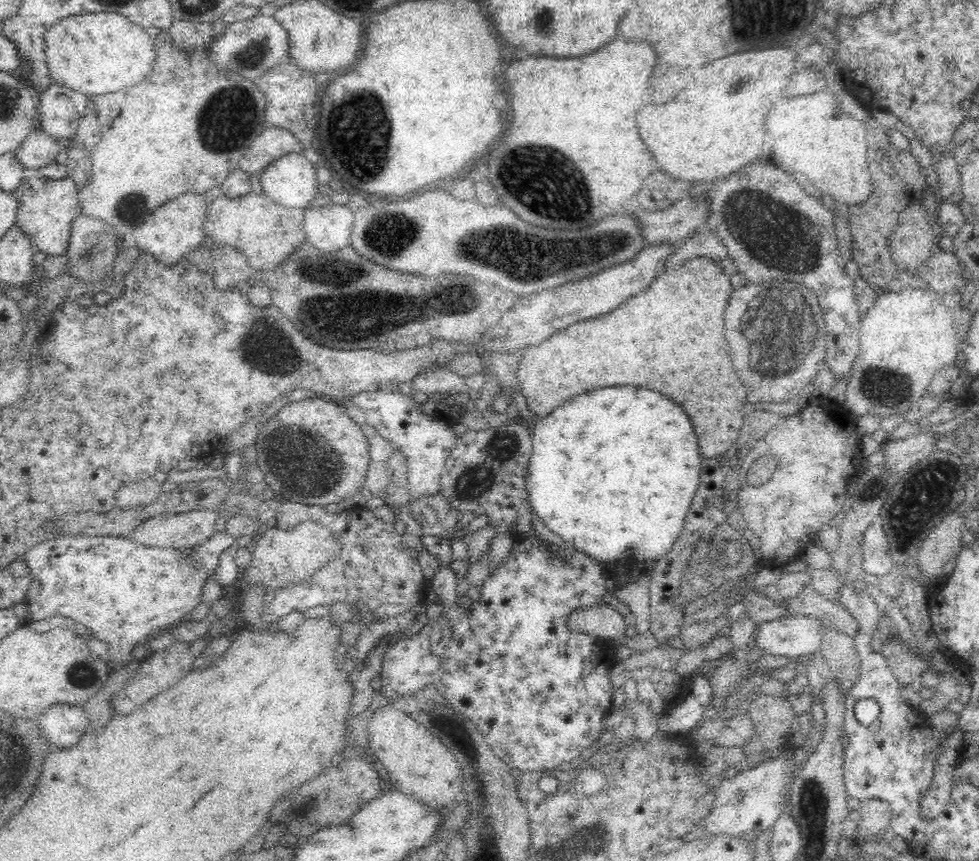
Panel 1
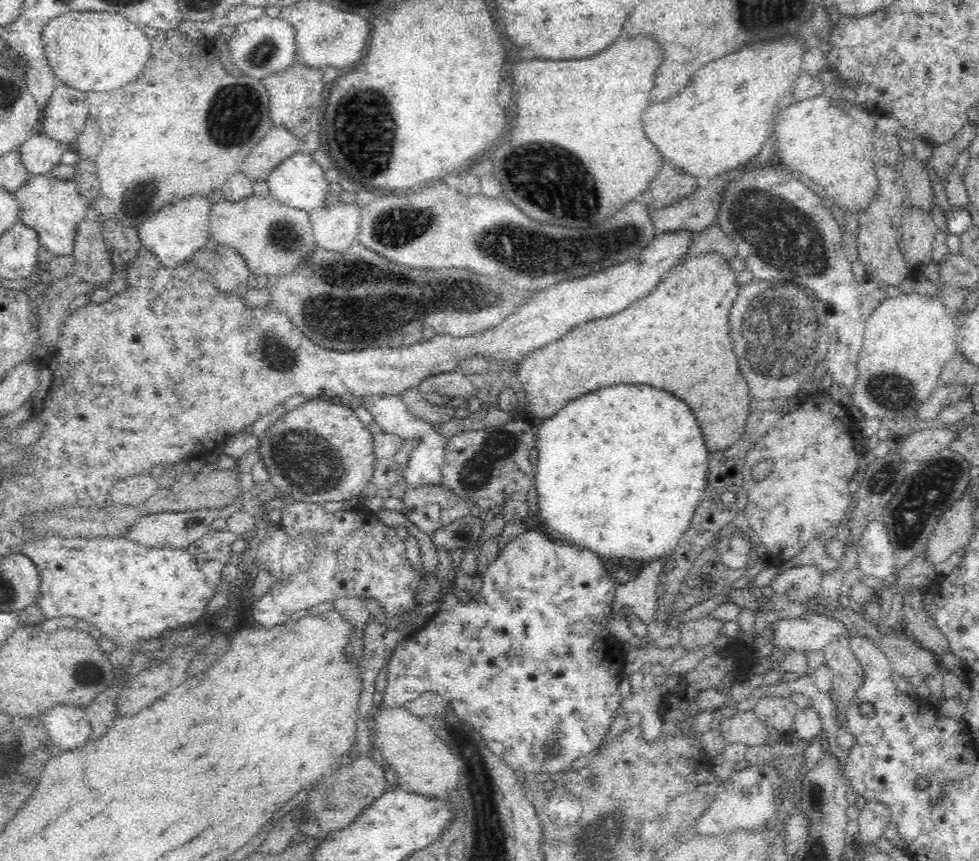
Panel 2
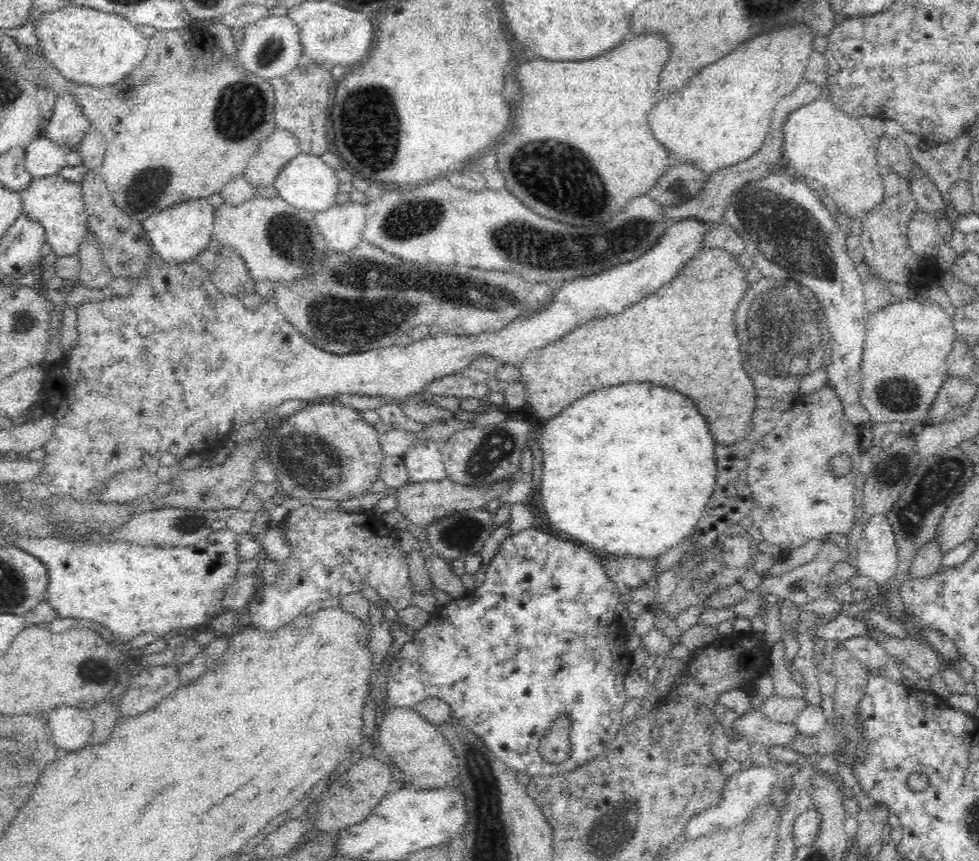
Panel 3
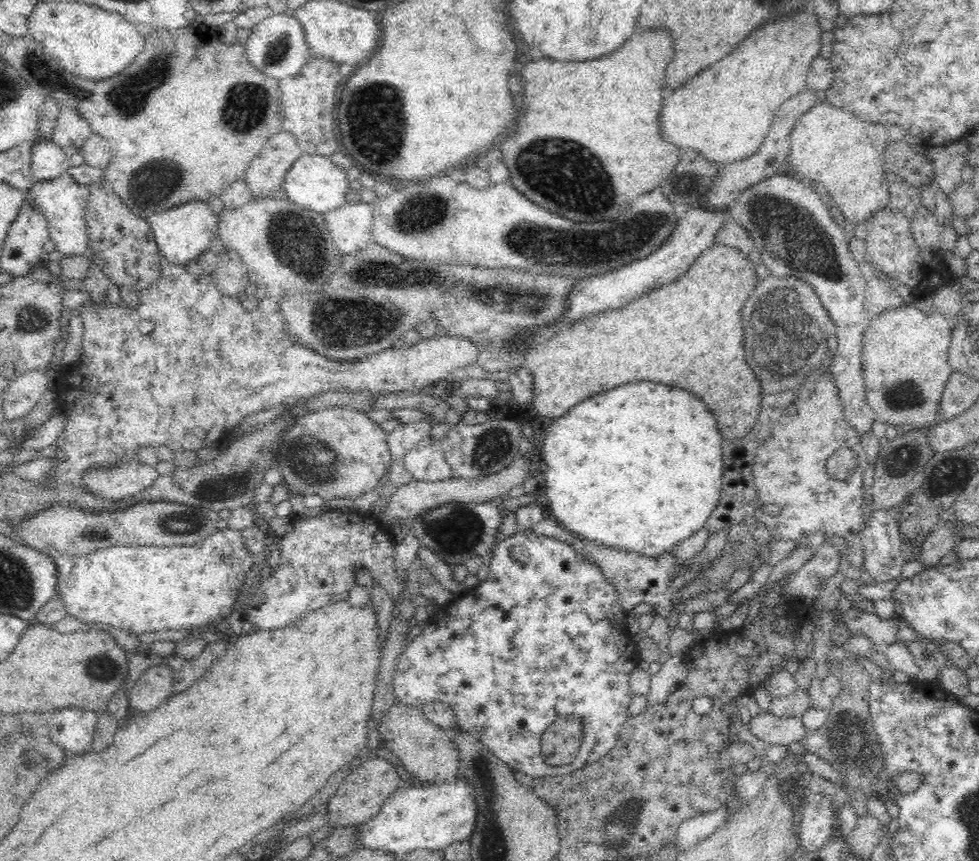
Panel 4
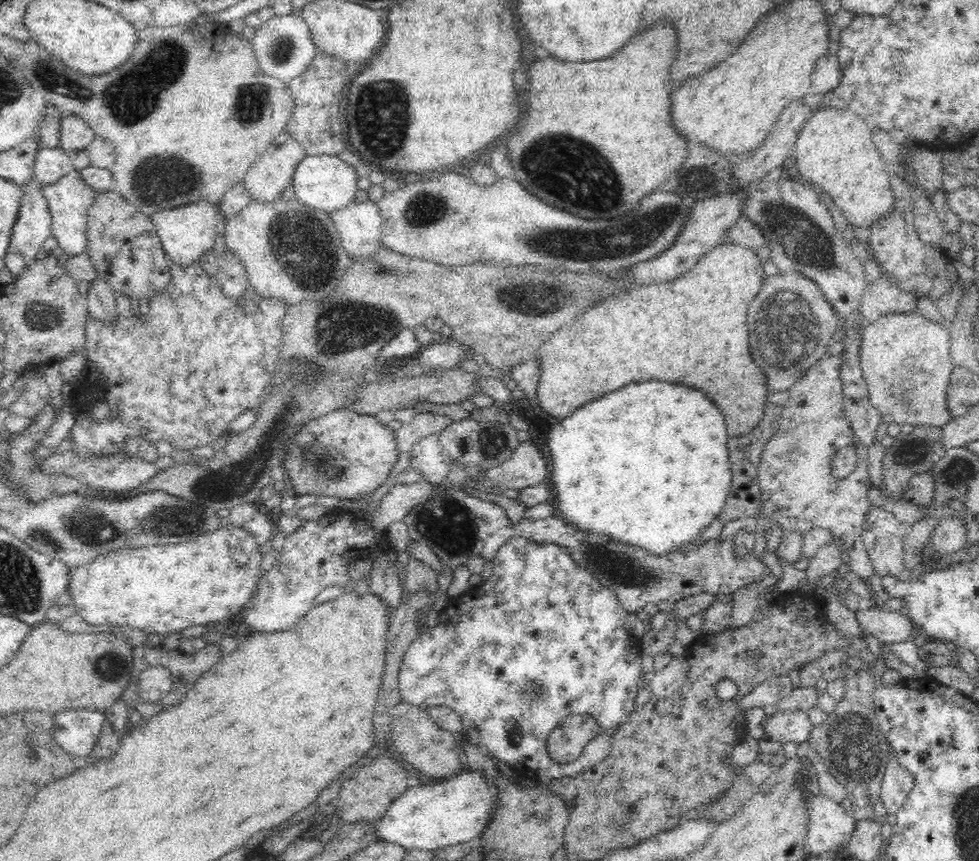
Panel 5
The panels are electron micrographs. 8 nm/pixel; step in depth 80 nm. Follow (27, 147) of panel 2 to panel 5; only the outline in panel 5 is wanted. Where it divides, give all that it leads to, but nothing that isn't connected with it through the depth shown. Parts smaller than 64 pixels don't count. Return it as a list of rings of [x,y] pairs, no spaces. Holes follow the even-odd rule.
[[[60,147],[38,149],[35,158],[34,180],[42,184],[52,184],[62,176],[74,170],[73,154],[66,153]]]

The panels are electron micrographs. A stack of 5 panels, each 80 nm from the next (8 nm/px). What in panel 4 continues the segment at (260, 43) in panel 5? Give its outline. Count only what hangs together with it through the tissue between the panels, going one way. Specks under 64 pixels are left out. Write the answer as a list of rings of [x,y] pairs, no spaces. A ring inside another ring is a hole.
[[[273,14],[250,30],[244,44],[245,55],[260,72],[270,78],[282,80],[293,77],[311,58],[303,28],[294,15]]]

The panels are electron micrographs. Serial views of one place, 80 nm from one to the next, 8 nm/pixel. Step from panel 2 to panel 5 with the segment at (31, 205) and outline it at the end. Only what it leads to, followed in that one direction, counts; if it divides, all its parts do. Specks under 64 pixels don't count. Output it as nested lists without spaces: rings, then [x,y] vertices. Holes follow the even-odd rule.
[[[76,169],[71,170],[55,183],[43,184],[41,191],[48,201],[52,216],[51,235],[58,241],[58,247],[64,251],[64,257],[83,254],[88,247],[89,208],[94,202],[97,192],[83,181]]]

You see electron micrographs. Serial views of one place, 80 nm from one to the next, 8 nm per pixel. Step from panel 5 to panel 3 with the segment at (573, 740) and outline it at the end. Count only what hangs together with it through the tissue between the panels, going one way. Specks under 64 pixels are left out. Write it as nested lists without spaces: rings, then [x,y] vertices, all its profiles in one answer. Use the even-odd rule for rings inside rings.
[[[560,716],[547,731],[547,734],[542,736],[539,751],[544,761],[557,765],[568,760],[572,749],[570,726],[572,726],[570,719]]]

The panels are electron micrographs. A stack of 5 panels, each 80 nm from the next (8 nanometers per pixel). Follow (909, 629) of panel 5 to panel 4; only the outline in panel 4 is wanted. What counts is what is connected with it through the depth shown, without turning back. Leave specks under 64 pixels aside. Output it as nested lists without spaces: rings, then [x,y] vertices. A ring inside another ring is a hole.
[[[851,607],[843,616],[841,621],[851,636],[868,637],[881,648],[897,642],[898,625],[902,621],[899,614],[890,619],[882,619],[874,613],[858,611]]]

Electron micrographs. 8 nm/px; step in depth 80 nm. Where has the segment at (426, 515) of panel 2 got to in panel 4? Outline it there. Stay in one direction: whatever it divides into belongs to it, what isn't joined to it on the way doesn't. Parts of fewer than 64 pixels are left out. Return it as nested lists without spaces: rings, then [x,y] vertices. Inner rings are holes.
[[[520,453],[514,462],[505,468],[504,470],[498,470],[494,474],[488,474],[488,476],[478,476],[476,478],[457,478],[446,479],[443,481],[419,481],[412,479],[409,483],[403,484],[397,488],[397,491],[391,496],[390,501],[383,508],[383,511],[378,516],[379,522],[386,527],[389,524],[389,520],[392,518],[404,518],[408,522],[414,520],[414,518],[420,518],[422,514],[426,514],[428,510],[434,510],[434,508],[445,506],[447,503],[484,503],[502,497],[503,494],[511,492],[512,488],[520,486],[528,476],[528,472],[533,472],[536,475],[536,466],[534,465],[536,460],[533,459],[533,463],[522,459]]]

